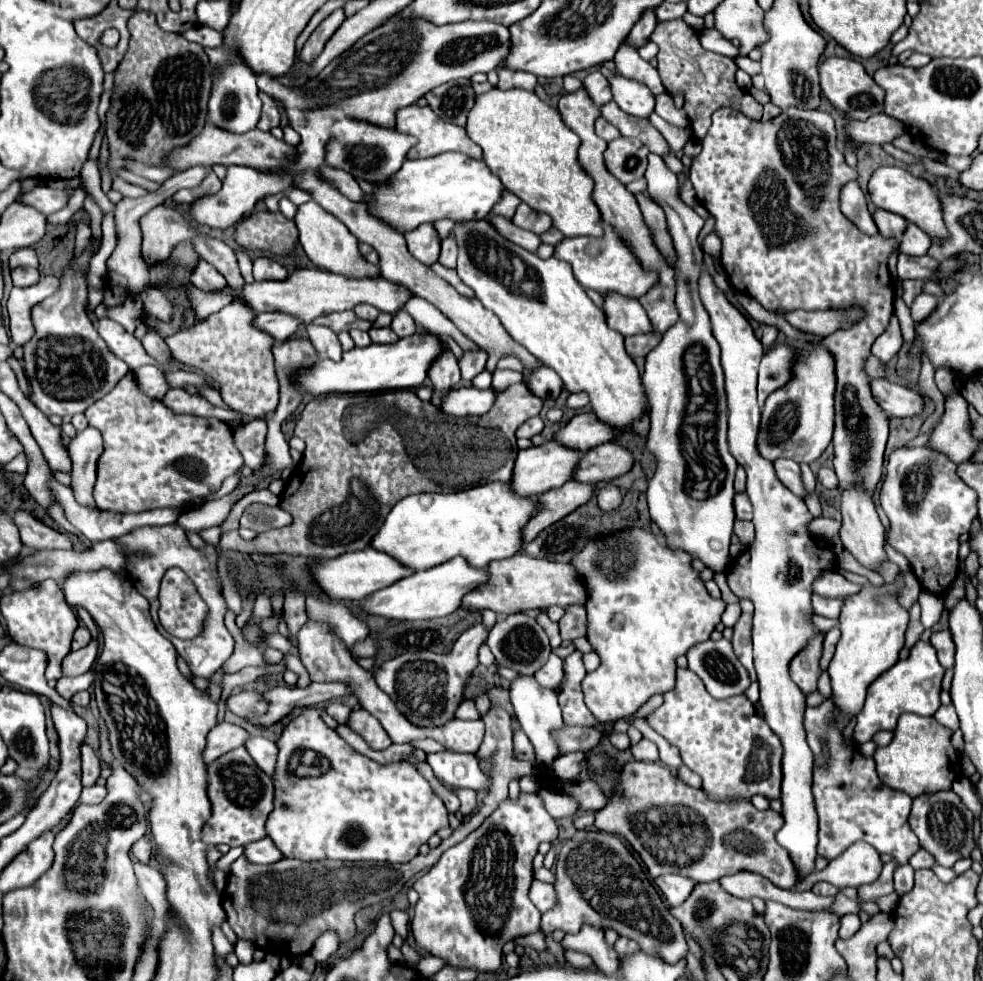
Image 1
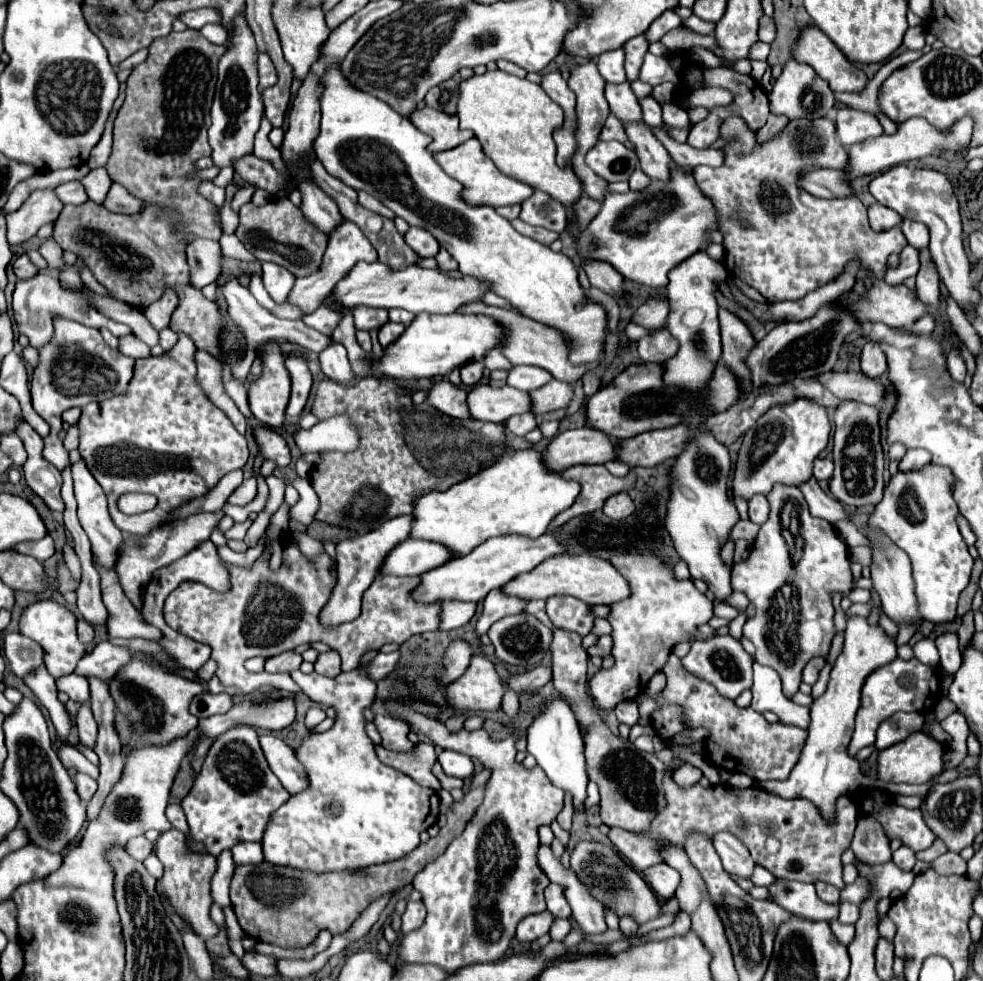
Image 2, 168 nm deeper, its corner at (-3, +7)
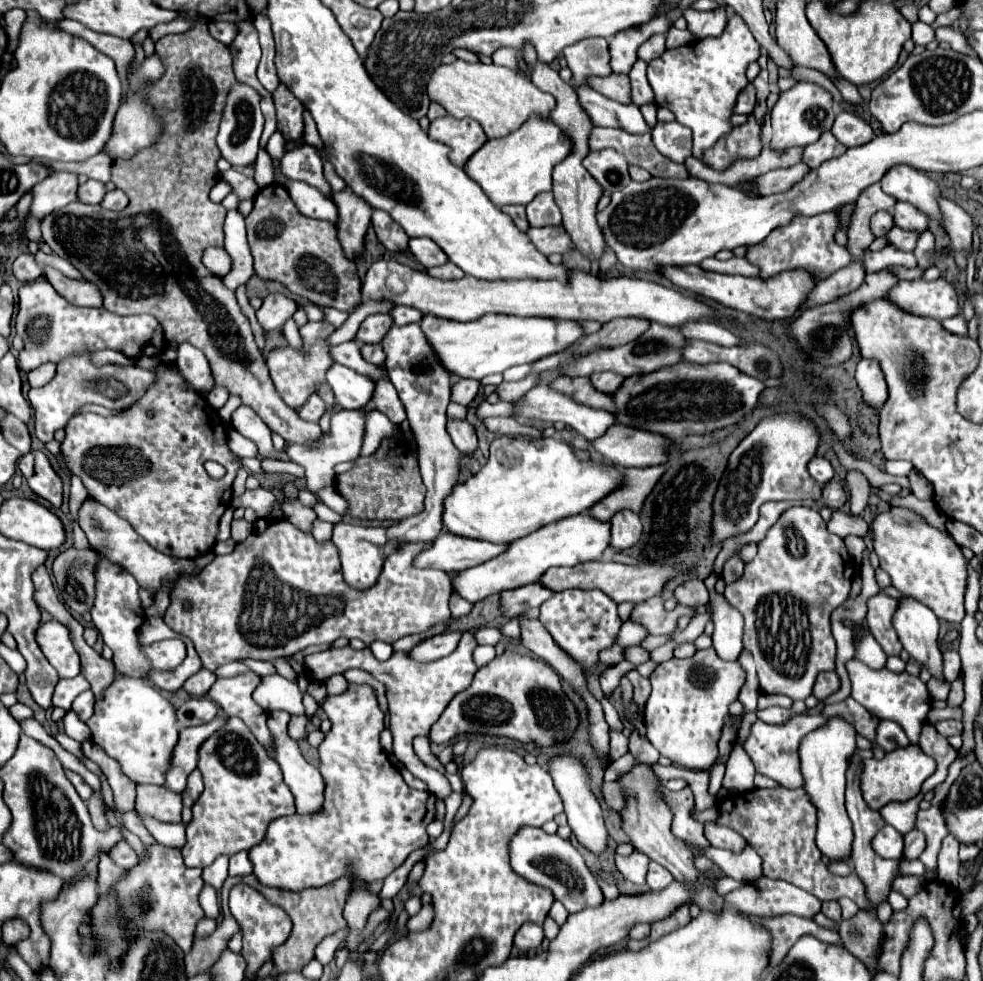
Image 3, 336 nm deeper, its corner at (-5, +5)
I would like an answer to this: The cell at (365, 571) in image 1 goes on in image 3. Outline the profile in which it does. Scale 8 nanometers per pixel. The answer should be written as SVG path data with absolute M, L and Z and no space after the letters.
M439 535L429 549L417 555L415 567L437 567L439 571L463 571L463 567L445 565L479 565L487 559L501 555L509 545L499 543L479 543L479 539L459 539L457 535Z

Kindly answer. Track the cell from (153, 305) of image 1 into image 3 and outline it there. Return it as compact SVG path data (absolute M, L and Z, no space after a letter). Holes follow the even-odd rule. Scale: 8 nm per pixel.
M163 365L155 375L157 381L149 387L147 395L121 415L101 419L101 415L95 413L79 413L71 417L65 427L67 435L61 443L61 455L67 463L67 471L81 477L89 495L127 519L153 549L171 557L197 559L215 545L217 523L233 499L231 483L241 465L237 455L227 447L227 431L217 411L201 395L187 389L187 381L181 377L179 369L175 365ZM149 409L155 413L147 415ZM205 461L221 463L227 473L221 479L209 477L203 467Z

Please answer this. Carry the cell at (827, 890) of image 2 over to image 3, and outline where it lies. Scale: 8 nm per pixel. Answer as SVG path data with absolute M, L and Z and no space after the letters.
M825 901L821 911L825 913L825 917L827 917L827 919L835 919L837 923L841 921L841 907L839 907L839 903L837 903L837 901Z

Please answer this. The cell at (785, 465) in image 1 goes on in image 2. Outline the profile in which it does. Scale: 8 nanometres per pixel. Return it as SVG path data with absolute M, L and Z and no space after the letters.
M811 477L811 481L807 481L805 485L799 485L801 493L805 495L805 501L809 505L811 515L827 519L827 521L839 521L839 519L847 519L841 503L833 497L829 497L817 483L815 477Z

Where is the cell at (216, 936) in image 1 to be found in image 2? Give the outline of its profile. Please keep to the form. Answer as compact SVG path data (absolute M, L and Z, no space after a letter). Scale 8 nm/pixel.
M169 829L169 831L161 833L161 837L157 839L157 845L155 845L155 853L165 867L165 875L159 881L159 889L169 897L175 913L179 917L185 917L193 925L195 933L199 937L203 937L205 941L215 937L219 933L219 925L211 919L209 911L213 905L211 879L217 871L217 859L213 855L199 855L199 853L189 851L185 845L183 833L177 829Z

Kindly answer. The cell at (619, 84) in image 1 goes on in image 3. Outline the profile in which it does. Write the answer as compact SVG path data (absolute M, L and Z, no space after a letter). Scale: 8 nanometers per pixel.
M677 121L673 123L657 123L653 133L653 143L671 161L683 165L687 157L691 157L691 129L679 127Z

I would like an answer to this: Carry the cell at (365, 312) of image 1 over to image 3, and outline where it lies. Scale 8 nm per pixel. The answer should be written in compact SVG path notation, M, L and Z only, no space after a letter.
M377 313L377 315L369 315L359 331L357 331L357 339L361 343L381 343L383 335L387 335L387 331L391 329L393 319L389 313Z

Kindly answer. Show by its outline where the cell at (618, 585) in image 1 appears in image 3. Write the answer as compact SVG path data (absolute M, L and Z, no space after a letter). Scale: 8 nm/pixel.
M651 597L645 603L639 603L633 609L631 619L635 623L641 623L651 635L667 635L673 633L677 627L677 619L681 615L689 615L693 617L693 607L685 607L685 605L677 605L673 611L665 611L663 609L663 599L661 597Z

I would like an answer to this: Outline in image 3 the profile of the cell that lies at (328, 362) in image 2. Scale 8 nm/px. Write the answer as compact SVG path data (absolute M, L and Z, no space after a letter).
M335 363L327 371L327 383L335 393L335 401L343 409L363 409L369 403L375 389L375 385L367 377L339 363Z

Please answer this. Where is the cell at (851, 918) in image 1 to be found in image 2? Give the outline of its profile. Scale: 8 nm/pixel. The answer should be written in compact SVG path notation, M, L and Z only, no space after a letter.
M841 903L841 911L839 911L837 921L841 921L841 923L855 923L857 917L859 917L859 907L857 905Z

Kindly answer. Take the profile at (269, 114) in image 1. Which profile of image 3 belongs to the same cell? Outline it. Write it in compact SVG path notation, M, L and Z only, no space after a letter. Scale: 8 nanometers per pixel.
M279 85L273 93L277 109L277 129L283 133L285 141L299 141L303 137L303 105L301 101L285 87Z

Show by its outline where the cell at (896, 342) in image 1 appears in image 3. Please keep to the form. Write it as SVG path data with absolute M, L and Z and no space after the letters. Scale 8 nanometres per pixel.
M861 359L857 365L855 379L863 393L863 401L879 413L879 409L887 401L887 385L879 363L875 363L873 359Z

